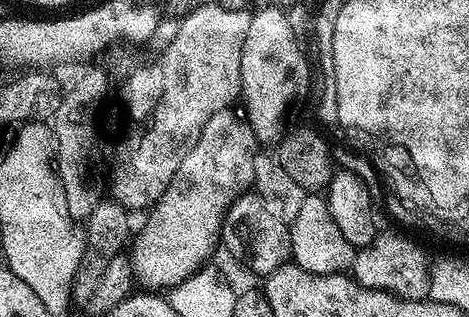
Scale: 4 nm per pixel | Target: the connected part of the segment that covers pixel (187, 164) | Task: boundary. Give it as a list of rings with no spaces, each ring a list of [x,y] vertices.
[[[233,109],[221,110],[204,124],[200,140],[184,156],[176,176],[145,215],[142,231],[133,235],[128,257],[134,281],[143,291],[169,291],[203,269],[214,245],[219,245],[227,208],[253,187],[252,164],[260,143],[245,117],[234,113]]]

